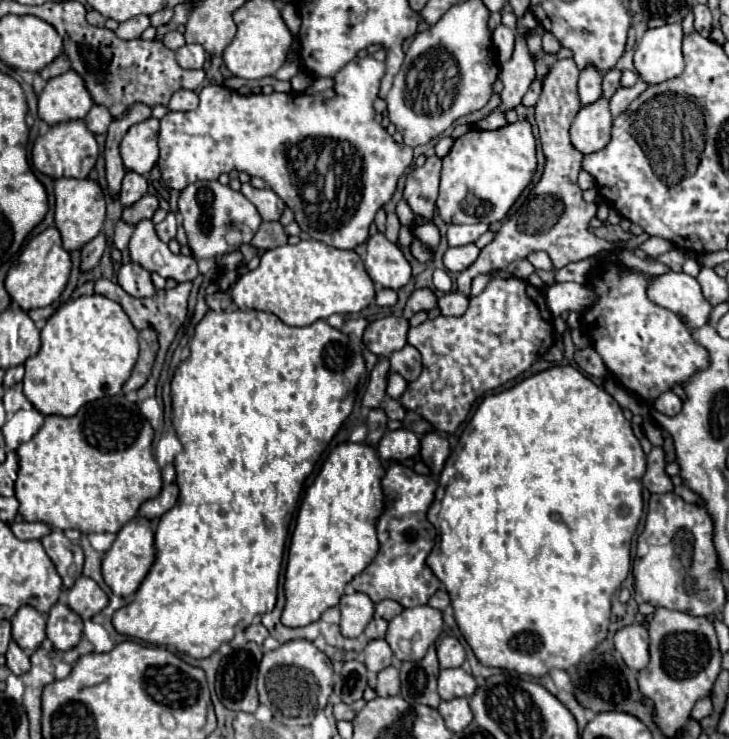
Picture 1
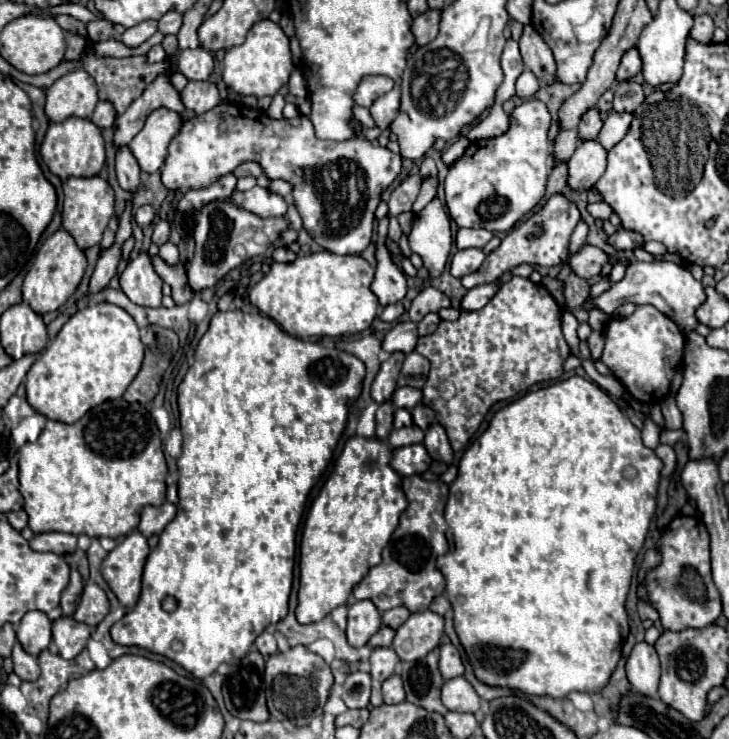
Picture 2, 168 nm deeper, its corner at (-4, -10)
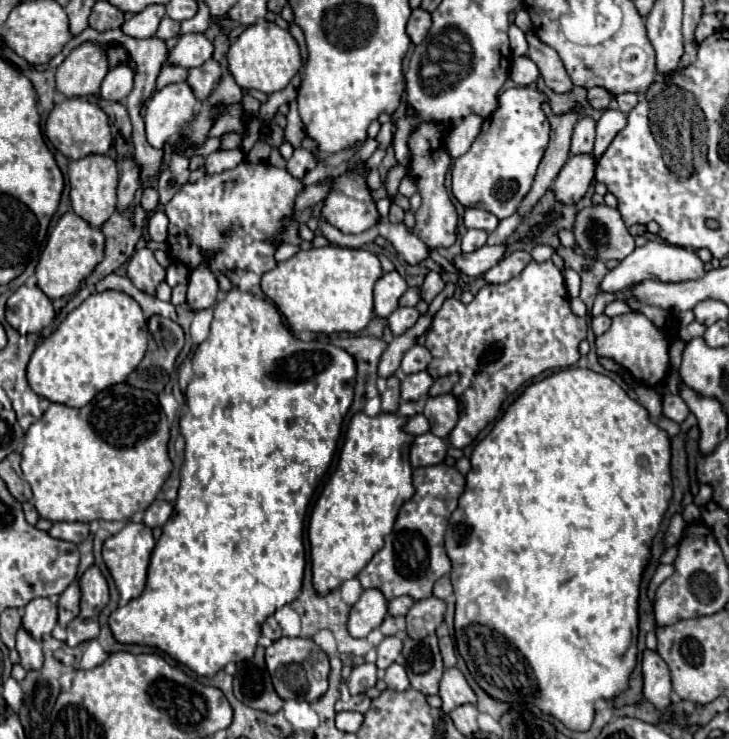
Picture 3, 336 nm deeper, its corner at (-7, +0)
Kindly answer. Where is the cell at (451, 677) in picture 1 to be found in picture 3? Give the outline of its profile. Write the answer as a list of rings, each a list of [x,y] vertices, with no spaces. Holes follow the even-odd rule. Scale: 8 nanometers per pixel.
[[[457,667],[445,669],[441,685],[439,685],[439,697],[443,701],[443,705],[441,705],[443,713],[451,713],[457,705],[477,703],[473,689],[469,687],[469,683],[465,681],[463,673]]]

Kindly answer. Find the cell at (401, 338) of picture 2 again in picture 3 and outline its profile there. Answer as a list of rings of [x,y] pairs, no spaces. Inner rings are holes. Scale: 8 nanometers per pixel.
[[[397,307],[391,317],[387,319],[389,321],[389,327],[393,331],[393,335],[401,335],[405,333],[409,327],[415,325],[415,321],[419,319],[419,311],[415,307]]]

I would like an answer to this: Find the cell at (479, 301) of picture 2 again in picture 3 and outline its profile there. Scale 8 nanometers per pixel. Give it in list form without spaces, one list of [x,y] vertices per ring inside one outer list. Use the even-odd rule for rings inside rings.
[[[513,251],[505,259],[501,259],[493,269],[489,269],[485,273],[485,279],[487,283],[505,283],[511,277],[519,275],[529,261],[531,261],[531,255],[527,251]]]

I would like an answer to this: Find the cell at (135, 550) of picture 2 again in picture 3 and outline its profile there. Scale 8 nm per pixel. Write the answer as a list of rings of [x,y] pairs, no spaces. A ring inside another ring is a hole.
[[[127,523],[117,535],[109,537],[103,543],[103,561],[119,589],[119,595],[123,601],[131,601],[141,595],[147,583],[147,567],[151,561],[151,553],[155,547],[155,539],[151,535],[151,529],[145,523]]]

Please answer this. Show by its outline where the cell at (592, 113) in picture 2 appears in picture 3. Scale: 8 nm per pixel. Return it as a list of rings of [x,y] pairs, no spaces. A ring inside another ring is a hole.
[[[583,117],[577,121],[573,129],[573,139],[571,139],[571,155],[577,153],[591,153],[595,141],[595,121],[591,117]]]

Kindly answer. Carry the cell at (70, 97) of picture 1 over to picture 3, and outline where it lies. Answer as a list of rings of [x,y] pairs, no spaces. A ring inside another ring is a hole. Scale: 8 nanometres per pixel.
[[[85,41],[57,67],[57,89],[67,97],[95,95],[99,93],[107,71],[105,49],[99,49],[93,41]]]

